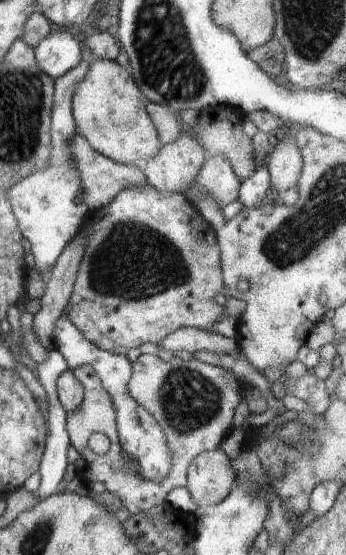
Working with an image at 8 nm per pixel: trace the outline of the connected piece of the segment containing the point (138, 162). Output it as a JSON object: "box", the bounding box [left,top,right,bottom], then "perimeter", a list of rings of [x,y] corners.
{"box":[73,60,162,171],"perimeter":[[[97,60],[77,83],[73,94],[73,116],[76,132],[87,139],[93,150],[103,156],[144,171],[147,162],[157,156],[162,143],[142,97],[128,68],[117,61]]]}

